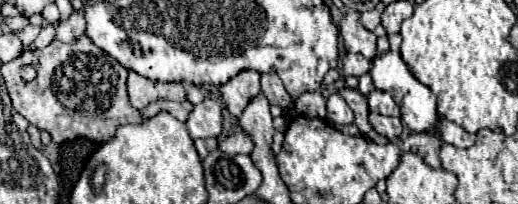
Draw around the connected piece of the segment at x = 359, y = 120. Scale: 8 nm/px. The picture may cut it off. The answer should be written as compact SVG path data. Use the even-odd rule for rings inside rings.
M340 87L336 93L346 99L350 109L354 111L354 124L366 135L372 129L368 123L368 99L358 89L348 89L348 87Z

